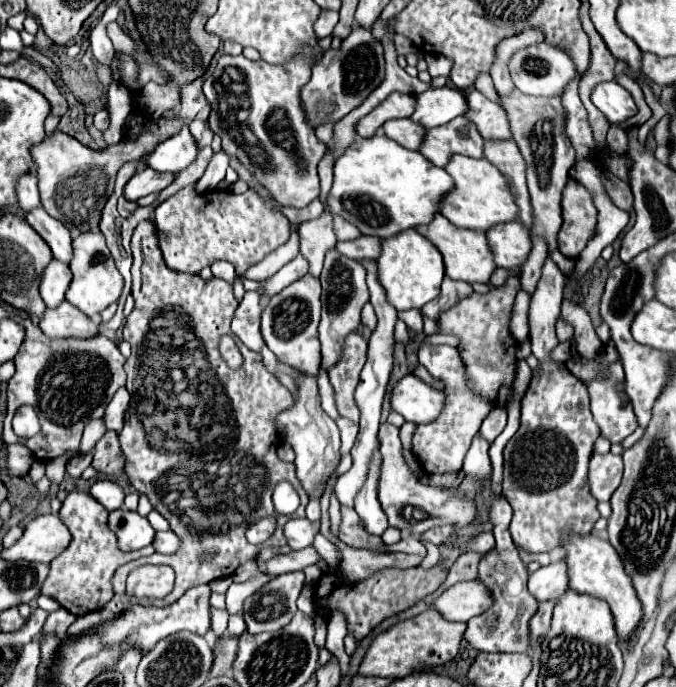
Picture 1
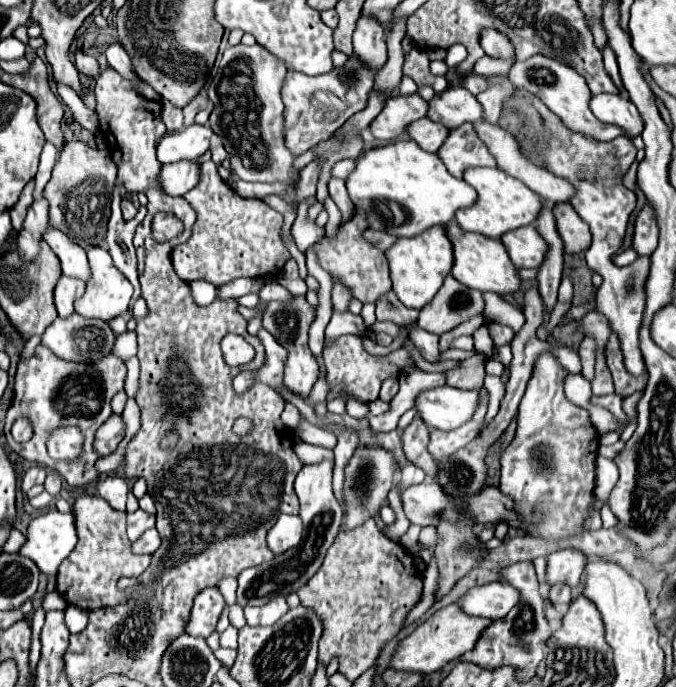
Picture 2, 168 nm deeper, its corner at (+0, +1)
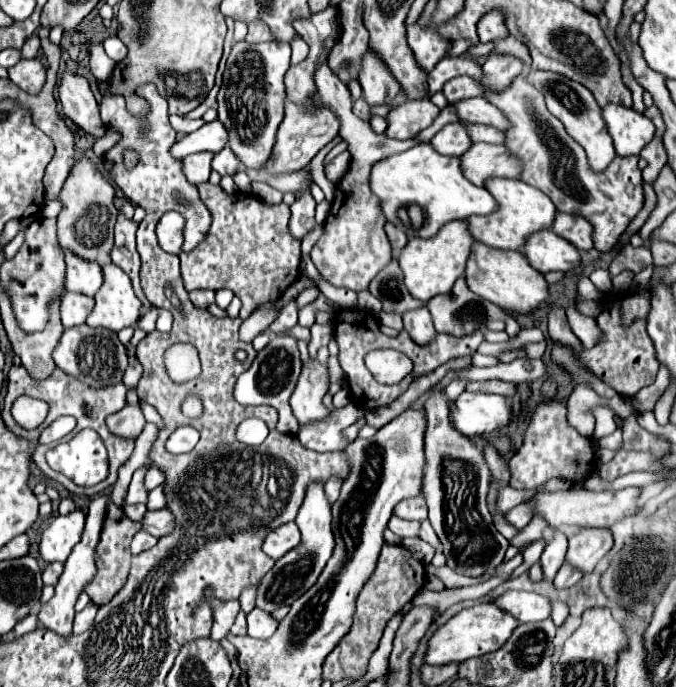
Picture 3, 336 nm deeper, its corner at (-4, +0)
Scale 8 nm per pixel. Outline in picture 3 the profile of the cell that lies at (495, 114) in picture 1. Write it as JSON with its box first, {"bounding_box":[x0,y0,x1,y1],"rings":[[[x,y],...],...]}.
{"bounding_box":[483,53,523,91],"rings":[[[491,53],[483,63],[485,85],[487,89],[493,89],[493,91],[509,87],[509,81],[513,81],[513,77],[517,77],[517,73],[521,71],[523,71],[523,61],[513,55]]]}

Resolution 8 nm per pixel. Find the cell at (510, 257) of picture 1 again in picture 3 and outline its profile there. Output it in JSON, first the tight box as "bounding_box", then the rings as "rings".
{"bounding_box":[523,229,581,273],"rings":[[[551,229],[533,233],[533,237],[529,237],[529,245],[525,245],[523,253],[529,259],[531,267],[535,267],[541,273],[549,273],[549,271],[565,273],[565,271],[579,267],[579,263],[581,263],[581,255],[579,255],[577,247],[573,243],[569,243],[567,239],[559,237],[557,233],[553,233]]]}

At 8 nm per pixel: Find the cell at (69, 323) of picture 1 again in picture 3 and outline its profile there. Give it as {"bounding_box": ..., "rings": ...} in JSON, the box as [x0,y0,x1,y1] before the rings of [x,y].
{"bounding_box":[53,325,129,389],"rings":[[[89,325],[65,329],[57,349],[53,351],[53,359],[55,359],[55,365],[63,373],[69,373],[77,381],[81,381],[93,389],[103,389],[103,387],[121,383],[123,373],[129,363],[127,349],[117,339],[117,333],[113,333],[109,329],[89,329]]]}

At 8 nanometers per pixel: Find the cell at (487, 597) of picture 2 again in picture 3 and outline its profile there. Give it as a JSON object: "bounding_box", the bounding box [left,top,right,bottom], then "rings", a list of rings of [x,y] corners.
{"bounding_box":[495,591,551,623],"rings":[[[507,591],[495,599],[495,605],[501,605],[501,609],[513,613],[513,617],[517,617],[521,623],[545,621],[551,617],[551,601],[539,593]]]}

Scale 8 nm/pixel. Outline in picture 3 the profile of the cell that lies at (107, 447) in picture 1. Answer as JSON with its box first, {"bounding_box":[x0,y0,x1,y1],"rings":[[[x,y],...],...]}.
{"bounding_box":[107,403,145,437],"rings":[[[127,403],[121,411],[107,419],[107,425],[111,433],[117,433],[119,437],[137,437],[145,427],[145,417],[139,403]]]}

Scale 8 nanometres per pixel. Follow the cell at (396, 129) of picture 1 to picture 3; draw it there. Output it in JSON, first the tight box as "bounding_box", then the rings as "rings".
{"bounding_box":[431,123,471,157],"rings":[[[453,123],[453,125],[445,125],[445,129],[441,129],[433,139],[431,145],[441,153],[441,155],[453,155],[453,157],[461,157],[469,145],[471,139],[465,131],[465,127],[461,123]]]}

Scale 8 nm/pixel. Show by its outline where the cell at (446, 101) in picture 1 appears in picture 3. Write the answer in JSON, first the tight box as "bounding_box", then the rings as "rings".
{"bounding_box":[453,97,509,133],"rings":[[[475,97],[475,99],[467,99],[467,101],[459,101],[453,103],[457,107],[459,113],[459,121],[467,121],[467,123],[485,123],[491,125],[503,133],[507,133],[509,119],[489,101],[485,101],[483,97]]]}

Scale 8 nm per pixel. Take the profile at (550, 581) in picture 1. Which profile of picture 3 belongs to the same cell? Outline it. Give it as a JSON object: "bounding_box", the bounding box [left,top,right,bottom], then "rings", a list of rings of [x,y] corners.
{"bounding_box":[567,527,613,573],"rings":[[[581,527],[575,535],[569,537],[567,561],[581,569],[583,573],[591,573],[597,563],[609,553],[613,547],[613,535],[603,527]]]}

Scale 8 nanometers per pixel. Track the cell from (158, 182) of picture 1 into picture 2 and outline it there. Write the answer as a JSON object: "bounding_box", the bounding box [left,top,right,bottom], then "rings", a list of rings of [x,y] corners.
{"bounding_box":[157,160,199,196],"rings":[[[183,160],[177,164],[169,164],[161,168],[157,184],[167,196],[183,196],[197,184],[197,172],[199,172],[197,162]]]}

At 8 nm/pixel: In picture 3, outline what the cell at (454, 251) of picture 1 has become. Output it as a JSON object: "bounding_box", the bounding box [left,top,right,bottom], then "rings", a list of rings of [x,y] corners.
{"bounding_box":[465,243,549,315],"rings":[[[475,243],[473,253],[467,261],[467,271],[465,271],[465,279],[469,289],[473,289],[473,293],[489,299],[491,303],[495,303],[497,307],[509,311],[509,313],[519,313],[519,315],[531,315],[533,311],[537,311],[537,307],[541,303],[545,303],[549,299],[549,283],[545,281],[543,273],[539,273],[537,269],[533,269],[527,261],[527,257],[517,251],[499,251],[493,247],[485,247],[483,243]]]}

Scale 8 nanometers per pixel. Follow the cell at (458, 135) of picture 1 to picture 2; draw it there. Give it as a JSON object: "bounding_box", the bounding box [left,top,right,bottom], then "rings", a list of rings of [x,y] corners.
{"bounding_box":[437,122,495,178],"rings":[[[471,122],[449,130],[449,136],[445,138],[437,156],[455,178],[461,178],[465,168],[471,166],[495,166],[493,156],[489,154],[487,146],[481,144],[481,138]]]}

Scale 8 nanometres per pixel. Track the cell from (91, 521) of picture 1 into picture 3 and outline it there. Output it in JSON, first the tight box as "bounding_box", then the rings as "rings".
{"bounding_box":[85,503,141,607],"rings":[[[109,503],[107,509],[107,519],[103,525],[103,533],[101,533],[101,541],[97,545],[97,563],[99,563],[99,571],[97,577],[85,587],[85,593],[91,597],[91,601],[101,607],[105,603],[109,603],[109,599],[113,599],[113,595],[117,595],[117,591],[127,583],[127,575],[129,575],[129,567],[131,567],[131,539],[133,535],[141,529],[141,523],[131,521],[119,507],[115,507],[113,503]]]}

